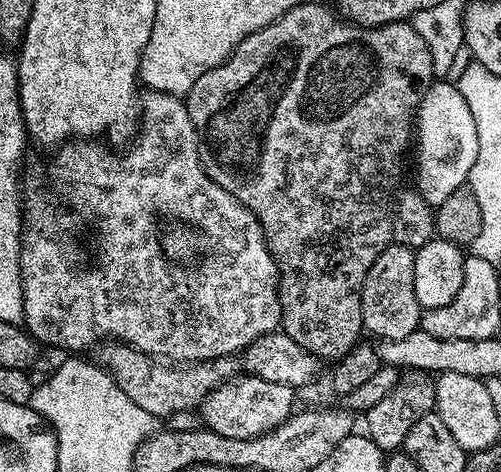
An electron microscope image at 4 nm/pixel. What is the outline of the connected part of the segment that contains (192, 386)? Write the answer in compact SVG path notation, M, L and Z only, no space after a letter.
M105 342L100 348L100 367L108 372L110 378L119 386L119 390L123 390L127 398L131 398L131 402L142 407L154 418L171 416L200 407L206 394L221 383L232 379L241 368L234 355L190 362L168 362L149 356L124 342Z

